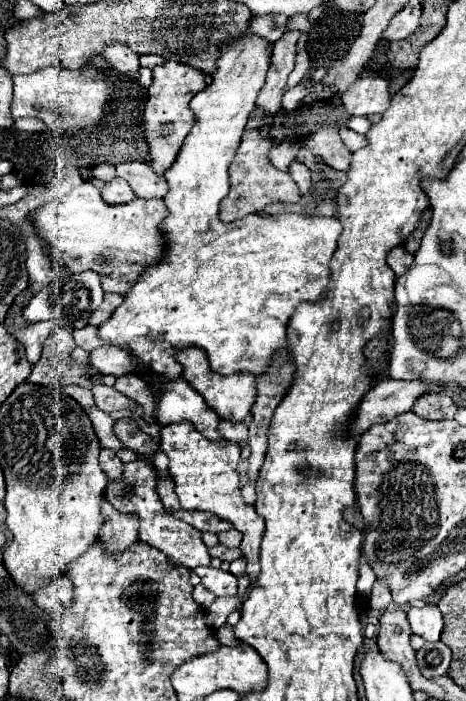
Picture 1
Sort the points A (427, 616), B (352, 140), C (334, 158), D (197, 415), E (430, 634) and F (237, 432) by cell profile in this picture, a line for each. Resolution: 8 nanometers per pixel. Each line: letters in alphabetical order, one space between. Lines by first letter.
A E
B
C
D
F

